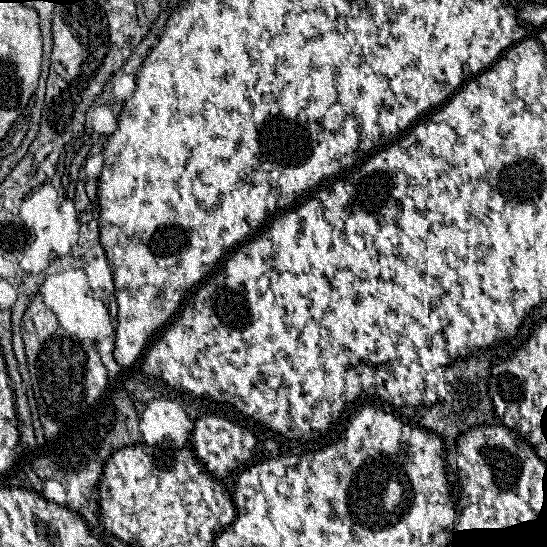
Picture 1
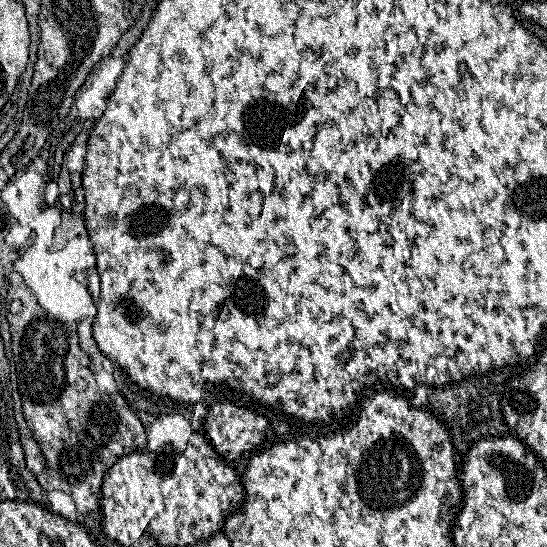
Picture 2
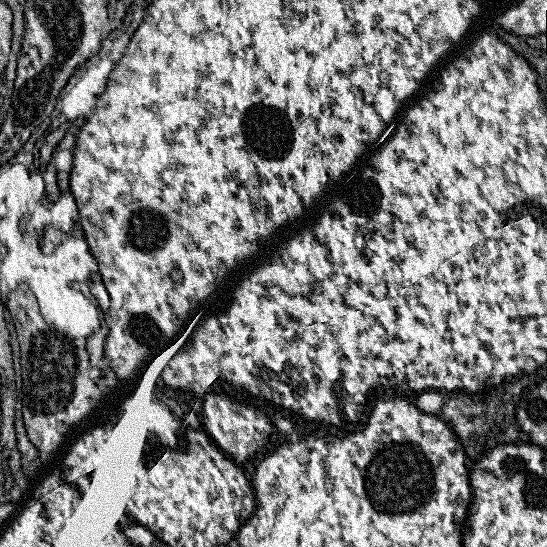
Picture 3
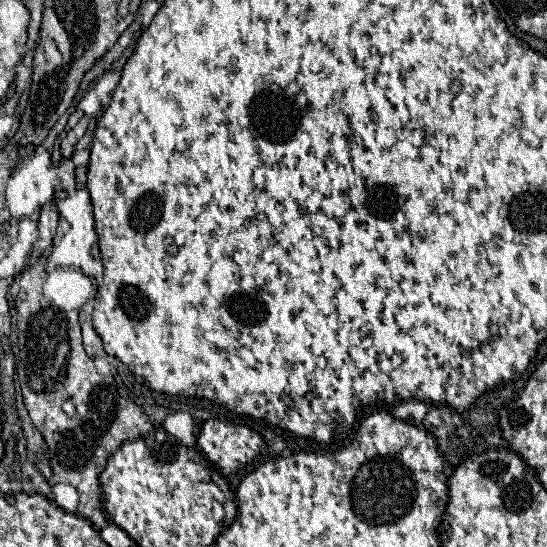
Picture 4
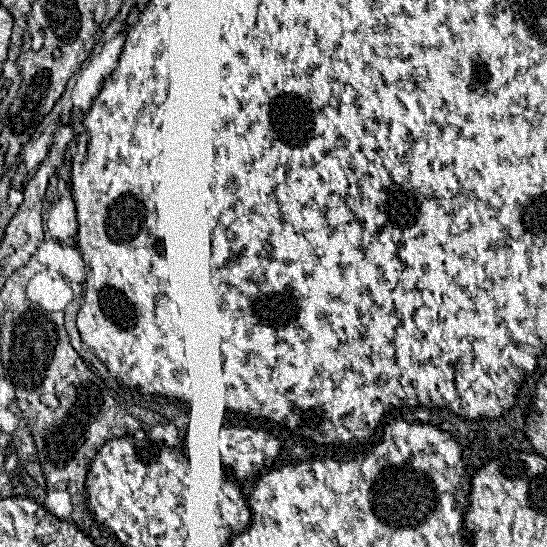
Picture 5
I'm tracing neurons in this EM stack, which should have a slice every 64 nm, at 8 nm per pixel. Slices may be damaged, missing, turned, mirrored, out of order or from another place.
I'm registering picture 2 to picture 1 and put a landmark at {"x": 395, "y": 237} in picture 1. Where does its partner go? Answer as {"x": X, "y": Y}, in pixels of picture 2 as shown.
{"x": 409, "y": 222}

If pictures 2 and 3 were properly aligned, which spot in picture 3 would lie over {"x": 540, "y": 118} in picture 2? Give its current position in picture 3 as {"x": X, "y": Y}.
{"x": 523, "y": 135}

